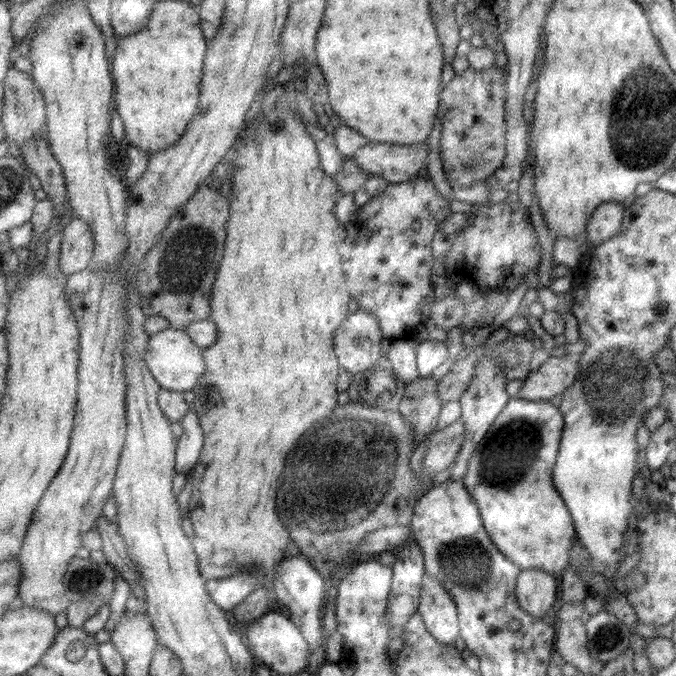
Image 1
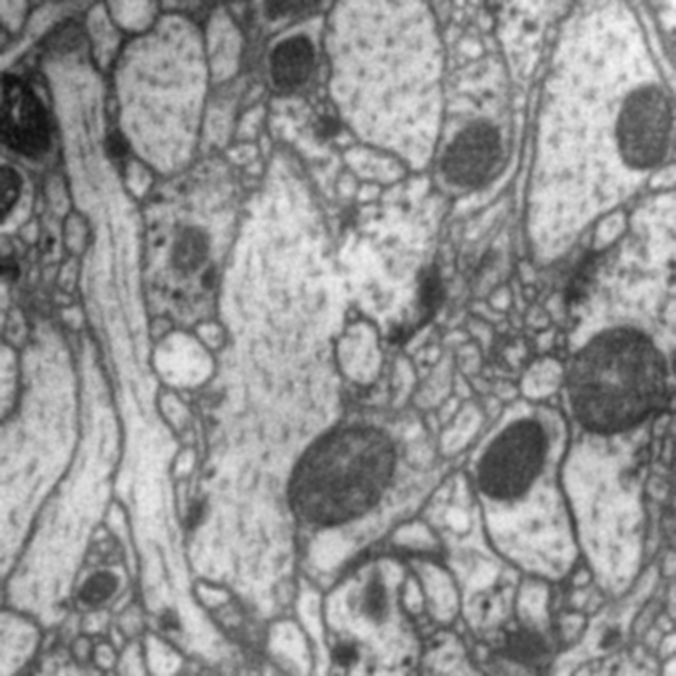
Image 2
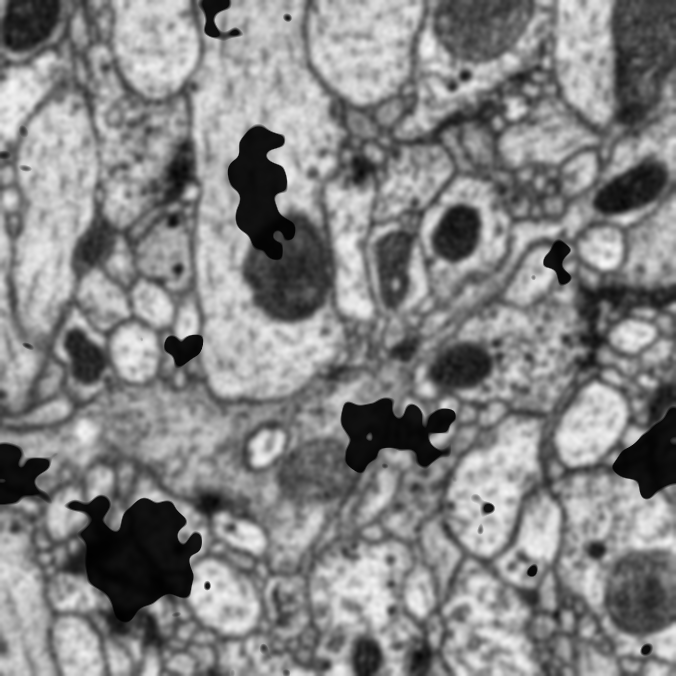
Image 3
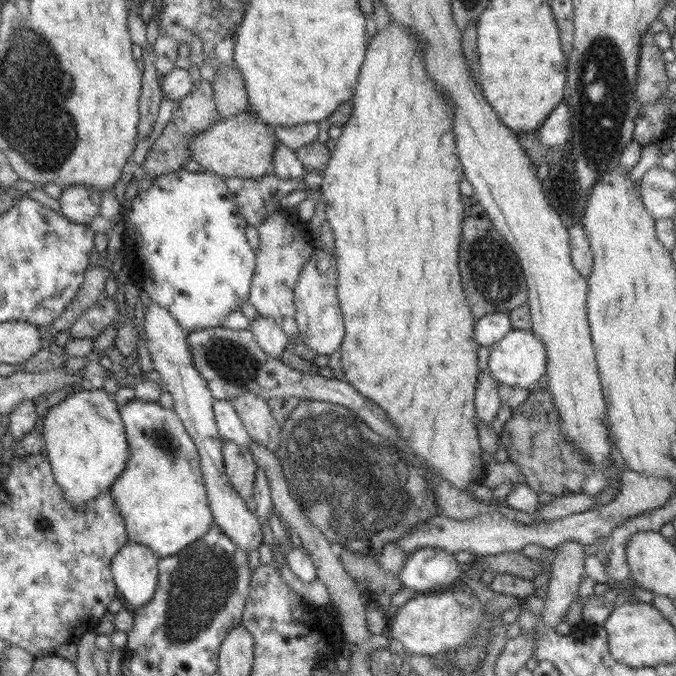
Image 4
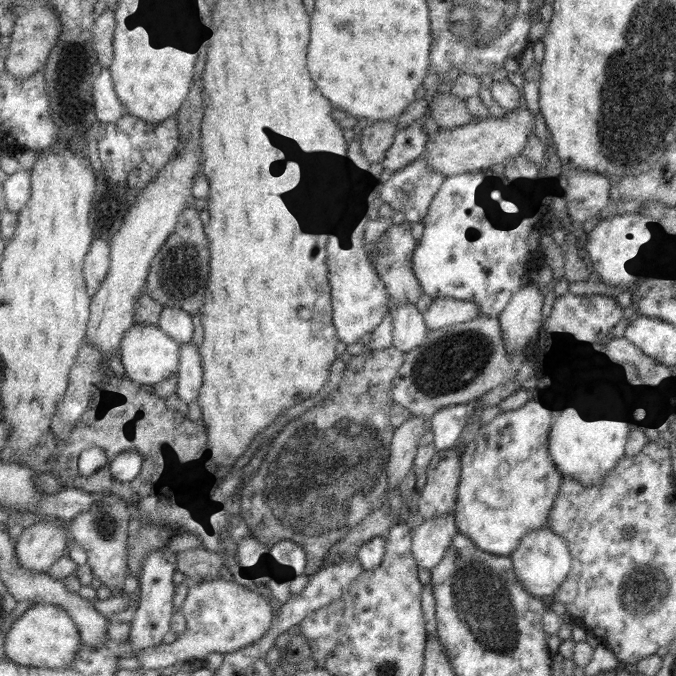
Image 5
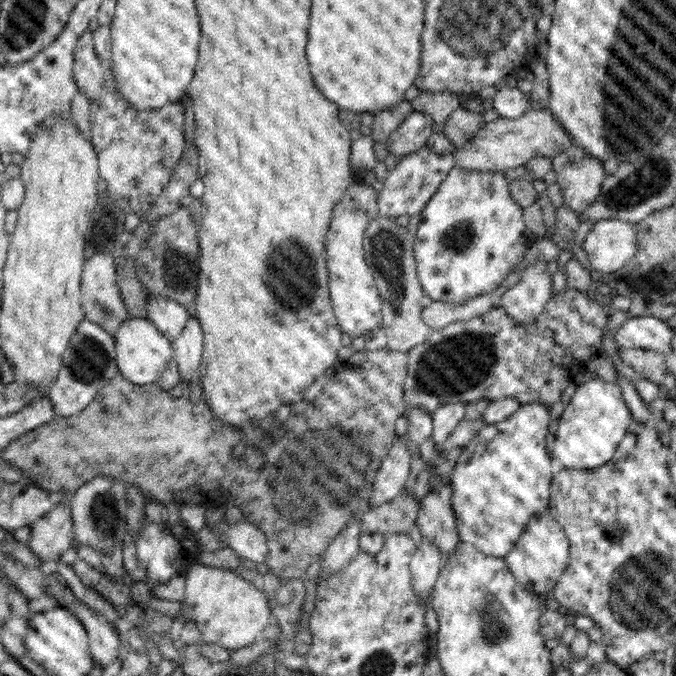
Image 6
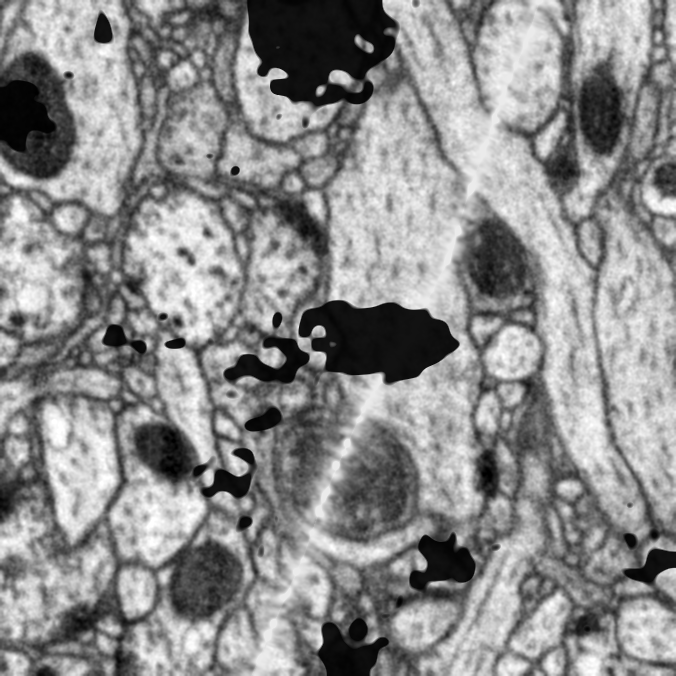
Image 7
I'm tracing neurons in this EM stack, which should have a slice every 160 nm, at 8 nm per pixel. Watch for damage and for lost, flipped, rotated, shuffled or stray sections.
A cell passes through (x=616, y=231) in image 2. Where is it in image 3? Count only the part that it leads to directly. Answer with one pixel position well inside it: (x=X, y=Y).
(x=580, y=174)

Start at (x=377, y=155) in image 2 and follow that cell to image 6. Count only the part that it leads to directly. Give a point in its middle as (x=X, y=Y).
(x=505, y=144)

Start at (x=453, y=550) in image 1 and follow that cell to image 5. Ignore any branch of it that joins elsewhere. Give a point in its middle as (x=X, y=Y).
(x=491, y=629)

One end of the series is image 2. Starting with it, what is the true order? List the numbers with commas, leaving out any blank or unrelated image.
2, 1, 7, 4, 5, 6, 3

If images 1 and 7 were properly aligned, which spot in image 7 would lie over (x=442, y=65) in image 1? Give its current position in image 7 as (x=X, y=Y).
(x=230, y=72)

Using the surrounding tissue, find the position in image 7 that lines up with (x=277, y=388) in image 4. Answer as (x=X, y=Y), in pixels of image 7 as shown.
(x=274, y=395)

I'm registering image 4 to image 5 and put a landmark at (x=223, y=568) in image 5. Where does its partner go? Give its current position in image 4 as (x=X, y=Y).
(x=452, y=568)

